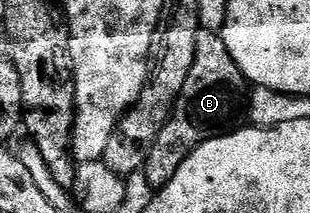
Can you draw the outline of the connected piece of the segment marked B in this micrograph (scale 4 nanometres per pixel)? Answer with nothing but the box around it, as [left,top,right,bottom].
[144,30,251,189]

